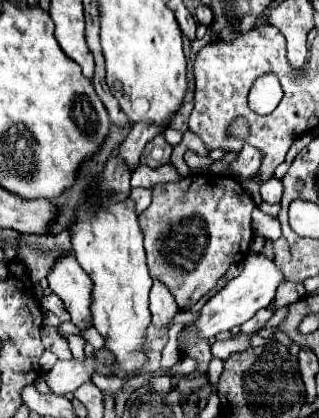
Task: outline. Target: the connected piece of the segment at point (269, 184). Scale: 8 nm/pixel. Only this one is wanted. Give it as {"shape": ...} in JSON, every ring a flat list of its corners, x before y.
{"shape":[[270,178,264,184,260,184,260,196,268,204,278,204,282,198,282,182,278,178]]}

